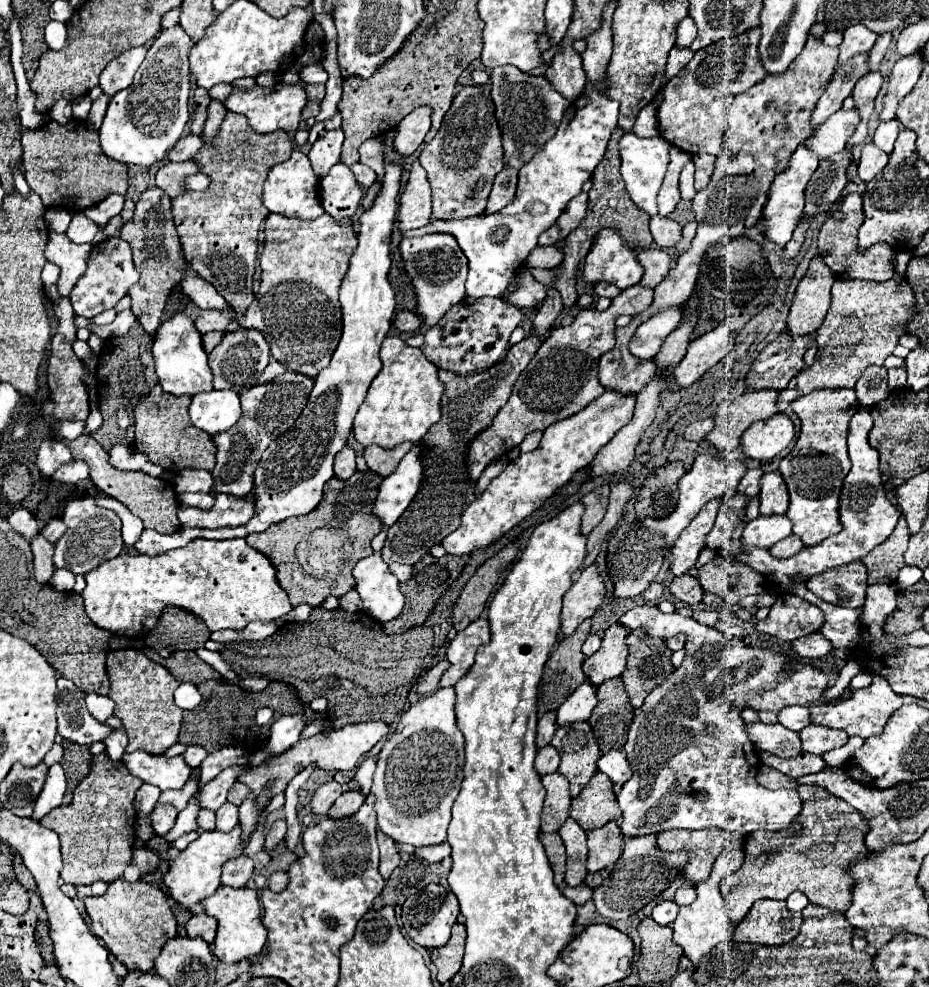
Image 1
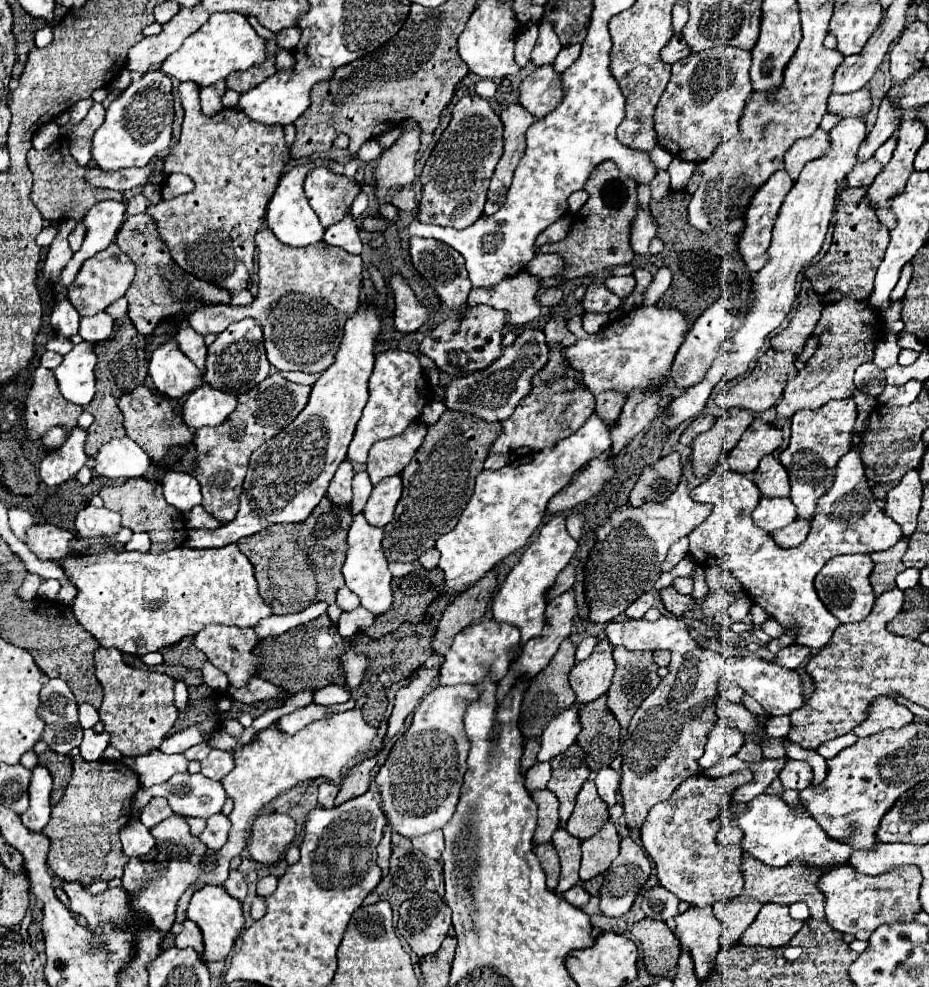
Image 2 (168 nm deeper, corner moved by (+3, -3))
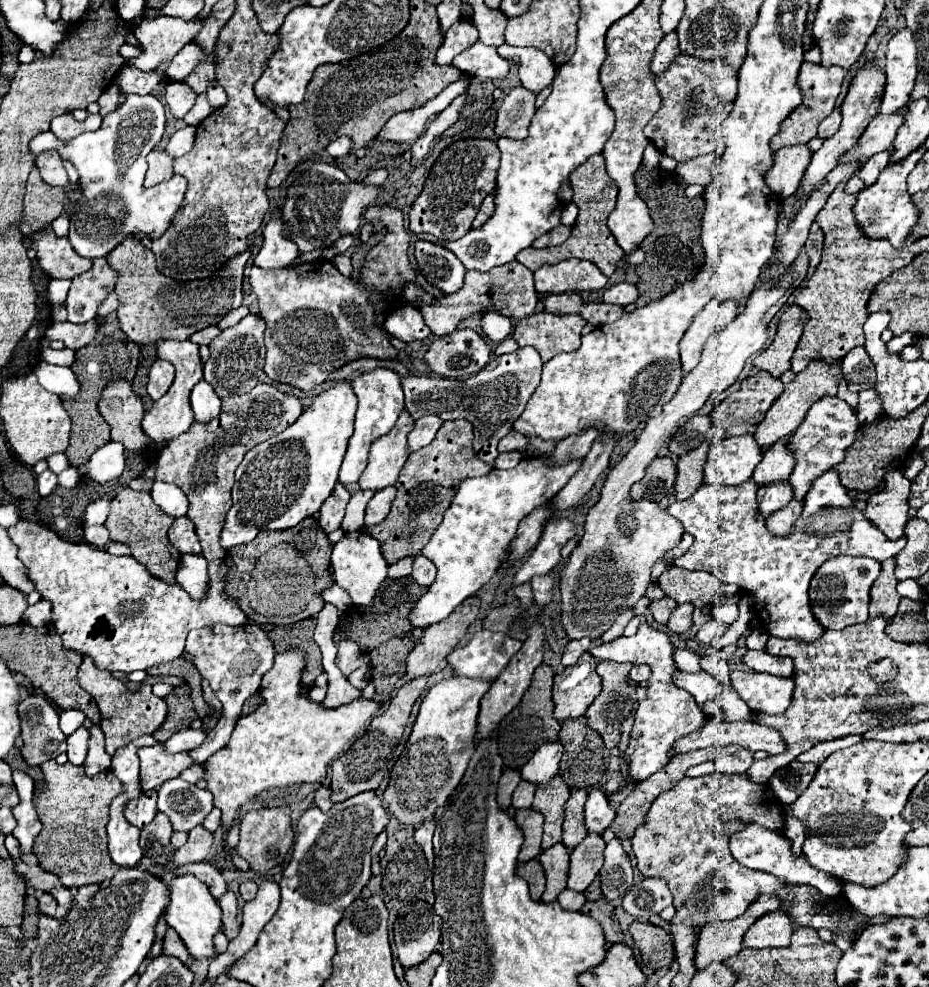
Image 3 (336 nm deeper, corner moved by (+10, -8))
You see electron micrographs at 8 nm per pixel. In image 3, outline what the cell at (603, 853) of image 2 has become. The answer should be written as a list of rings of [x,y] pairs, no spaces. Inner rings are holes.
[[[594,833],[586,835],[586,839],[570,853],[570,875],[568,889],[584,891],[598,875],[604,863],[604,845],[606,841]]]

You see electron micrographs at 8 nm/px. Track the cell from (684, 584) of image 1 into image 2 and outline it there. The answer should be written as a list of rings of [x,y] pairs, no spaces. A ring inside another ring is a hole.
[[[673,586],[661,590],[661,600],[663,600],[665,608],[667,608],[669,612],[673,612],[675,616],[683,616],[685,612],[689,612],[689,610],[693,610],[693,608],[697,606],[695,600],[693,600],[693,596],[679,594]]]

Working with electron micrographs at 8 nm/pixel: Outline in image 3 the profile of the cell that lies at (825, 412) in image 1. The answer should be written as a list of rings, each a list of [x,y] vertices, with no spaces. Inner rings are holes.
[[[822,397],[818,399],[806,413],[802,425],[792,435],[792,447],[796,455],[796,465],[790,475],[790,485],[794,485],[794,499],[804,501],[804,495],[808,493],[814,477],[828,471],[832,465],[838,465],[842,461],[846,449],[854,443],[854,435],[858,429],[858,419],[854,417],[854,409],[838,397]]]

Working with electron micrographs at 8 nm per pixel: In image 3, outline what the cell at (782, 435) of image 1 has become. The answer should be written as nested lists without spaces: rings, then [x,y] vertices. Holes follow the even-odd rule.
[[[752,435],[728,437],[722,441],[720,451],[716,455],[714,449],[710,449],[704,467],[704,483],[728,487],[742,485],[752,477],[760,457],[762,451]]]

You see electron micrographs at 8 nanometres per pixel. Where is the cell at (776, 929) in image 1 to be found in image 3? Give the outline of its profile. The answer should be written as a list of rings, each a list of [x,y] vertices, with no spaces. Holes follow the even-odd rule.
[[[778,909],[770,915],[762,915],[754,927],[746,931],[744,947],[788,947],[792,931],[790,917]]]

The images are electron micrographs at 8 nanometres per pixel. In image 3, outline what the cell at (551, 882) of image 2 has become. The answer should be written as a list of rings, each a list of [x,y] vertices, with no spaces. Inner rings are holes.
[[[534,859],[534,861],[528,861],[528,863],[520,863],[516,873],[518,873],[518,877],[522,877],[528,883],[530,897],[534,901],[540,901],[540,897],[544,893],[544,883],[546,883],[546,877],[544,877],[540,861]]]

